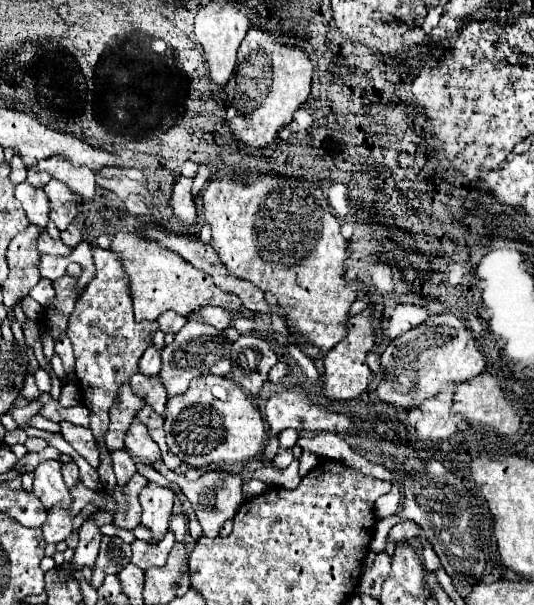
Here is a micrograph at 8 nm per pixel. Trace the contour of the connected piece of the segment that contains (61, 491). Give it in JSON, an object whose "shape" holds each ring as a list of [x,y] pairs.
{"shape":[[[48,459],[34,469],[34,495],[46,509],[56,503],[68,503],[68,487],[60,473],[60,461]]]}

